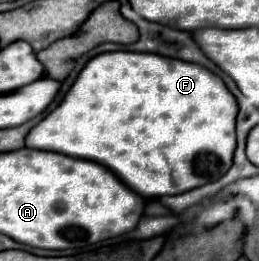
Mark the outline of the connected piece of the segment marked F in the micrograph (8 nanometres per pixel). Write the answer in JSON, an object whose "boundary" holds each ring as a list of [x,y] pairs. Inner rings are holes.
{"boundary":[[[114,51],[94,57],[82,69],[64,101],[28,133],[26,147],[102,163],[144,199],[178,195],[220,179],[232,167],[236,113],[238,103],[234,95],[206,67],[156,53]]]}

